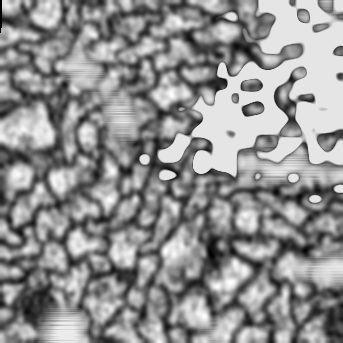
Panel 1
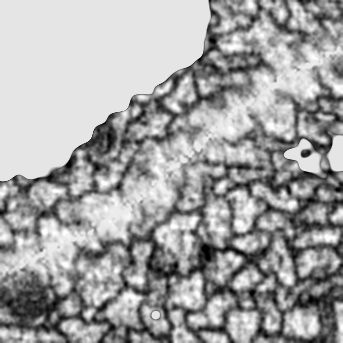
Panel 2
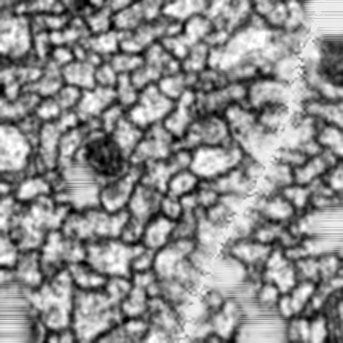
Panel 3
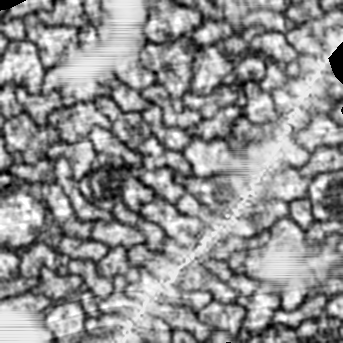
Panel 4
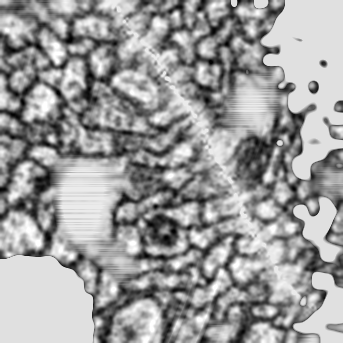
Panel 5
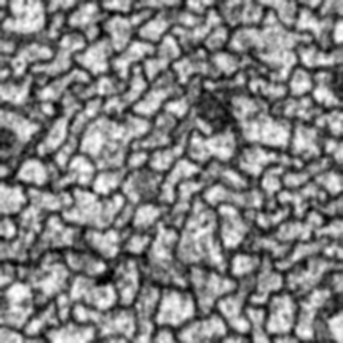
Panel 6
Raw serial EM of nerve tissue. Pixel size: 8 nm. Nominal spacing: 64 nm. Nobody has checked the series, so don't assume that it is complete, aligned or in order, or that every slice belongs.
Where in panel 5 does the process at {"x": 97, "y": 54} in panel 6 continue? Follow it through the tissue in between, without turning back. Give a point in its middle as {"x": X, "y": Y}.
{"x": 244, "y": 269}

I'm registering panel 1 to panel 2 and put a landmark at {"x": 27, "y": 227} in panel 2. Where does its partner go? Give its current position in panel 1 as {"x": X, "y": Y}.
{"x": 57, "y": 238}

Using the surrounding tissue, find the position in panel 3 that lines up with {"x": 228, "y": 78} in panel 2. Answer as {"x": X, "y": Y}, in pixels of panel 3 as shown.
{"x": 226, "y": 97}

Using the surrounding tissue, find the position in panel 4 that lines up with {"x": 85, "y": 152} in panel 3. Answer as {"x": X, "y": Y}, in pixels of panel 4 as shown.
{"x": 89, "y": 192}

